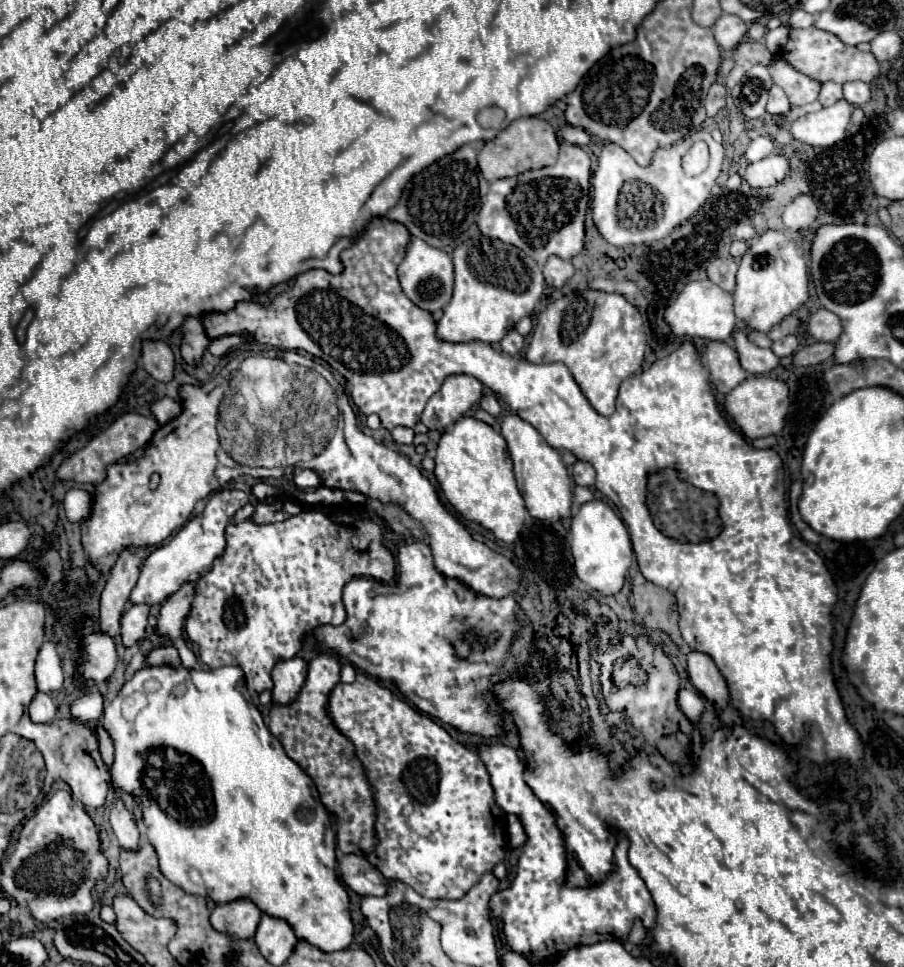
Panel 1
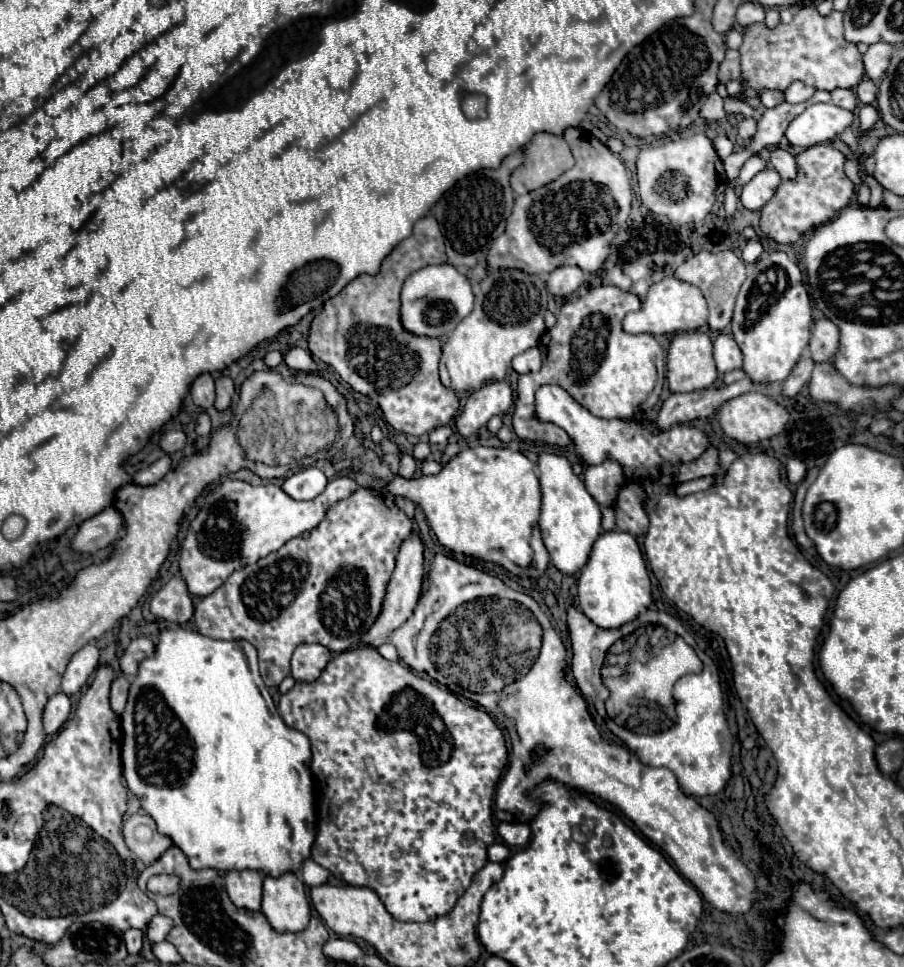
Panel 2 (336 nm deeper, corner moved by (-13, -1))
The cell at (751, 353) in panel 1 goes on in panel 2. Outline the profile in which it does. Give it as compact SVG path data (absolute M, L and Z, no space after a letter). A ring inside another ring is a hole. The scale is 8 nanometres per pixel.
M725 333L717 335L715 341L713 341L713 359L715 359L719 373L739 369L741 363L743 363L741 351L739 351L735 339L731 335L725 335Z

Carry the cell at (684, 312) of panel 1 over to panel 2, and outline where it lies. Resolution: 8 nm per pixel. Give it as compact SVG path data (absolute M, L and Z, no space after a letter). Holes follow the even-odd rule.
M665 277L659 283L653 283L647 291L645 303L635 313L627 313L623 319L623 331L625 333L651 333L651 335L667 335L667 333L681 333L681 331L693 331L705 327L707 319L707 301L703 293L683 283L675 277Z

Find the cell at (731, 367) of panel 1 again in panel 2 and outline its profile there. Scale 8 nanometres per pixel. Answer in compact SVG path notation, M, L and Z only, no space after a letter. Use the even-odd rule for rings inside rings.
M687 331L671 337L667 351L667 381L671 393L707 389L717 381L711 337L703 331Z

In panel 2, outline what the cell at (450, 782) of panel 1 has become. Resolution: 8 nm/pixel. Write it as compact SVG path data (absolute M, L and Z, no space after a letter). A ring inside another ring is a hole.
M371 645L339 653L329 661L321 677L315 681L295 683L291 691L281 695L279 711L287 727L297 729L311 739L311 771L317 781L317 837L311 849L311 859L325 867L333 877L349 885L375 889L387 911L399 921L431 921L439 915L449 913L455 907L457 899L465 893L467 885L471 883L471 877L487 863L487 847L495 841L491 807L497 781L507 763L505 737L503 731L495 725L495 721L483 709L477 709L475 705L465 702L447 689L441 689L429 679L417 677L405 665L383 659ZM375 873L379 873L381 877L393 875L395 881L389 885L381 885L375 879Z

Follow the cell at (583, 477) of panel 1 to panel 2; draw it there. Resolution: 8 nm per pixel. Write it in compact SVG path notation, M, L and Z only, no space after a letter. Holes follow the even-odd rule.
M607 459L601 465L587 467L587 471L583 473L583 481L585 481L585 487L591 493L591 497L601 507L613 507L615 497L617 497L619 489L625 485L627 477L625 477L625 471L619 465L619 461Z

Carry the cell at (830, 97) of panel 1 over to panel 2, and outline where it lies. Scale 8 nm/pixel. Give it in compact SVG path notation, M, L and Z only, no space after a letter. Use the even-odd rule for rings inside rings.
M835 89L831 91L831 103L843 107L843 109L849 109L853 111L857 107L857 97L855 97L855 91L853 89Z

